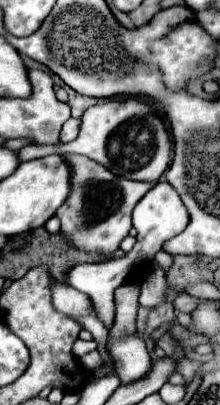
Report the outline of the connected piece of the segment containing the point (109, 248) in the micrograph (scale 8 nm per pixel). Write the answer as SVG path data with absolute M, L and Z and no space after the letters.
M63 153L61 155L69 169L71 169L71 189L67 201L55 211L55 217L61 221L61 233L71 241L75 249L85 253L99 253L99 255L113 255L119 249L121 241L131 231L131 211L139 203L139 199L153 187L139 181L123 181L115 177L111 171L103 169L99 163L75 155Z

